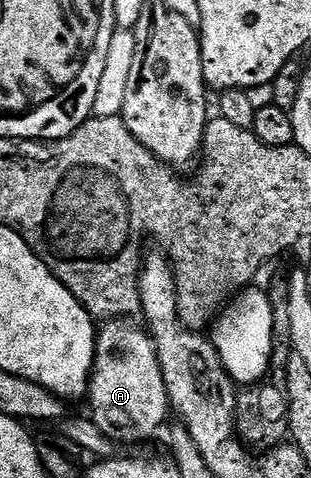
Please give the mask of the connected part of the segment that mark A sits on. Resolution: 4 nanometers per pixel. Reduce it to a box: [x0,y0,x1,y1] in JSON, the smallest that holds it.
[88,318,171,446]

